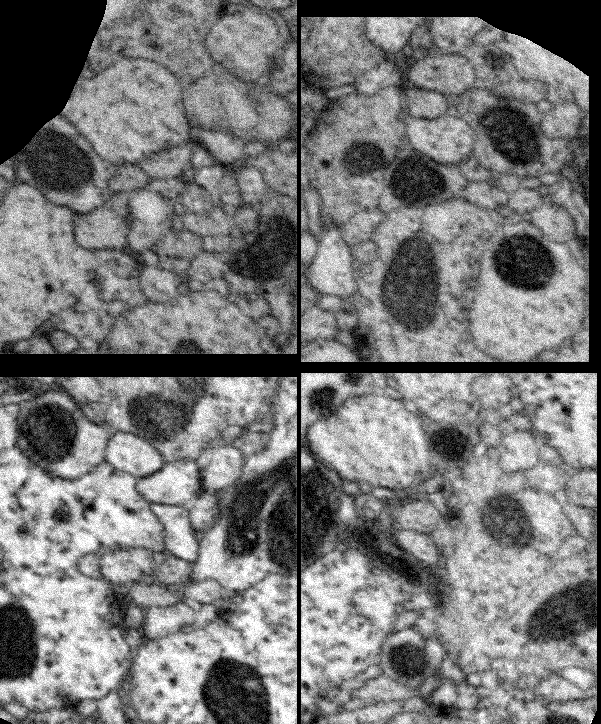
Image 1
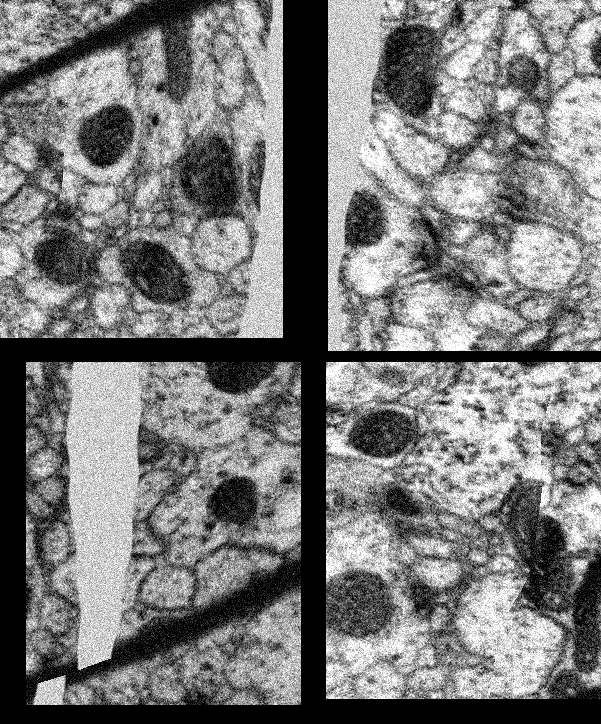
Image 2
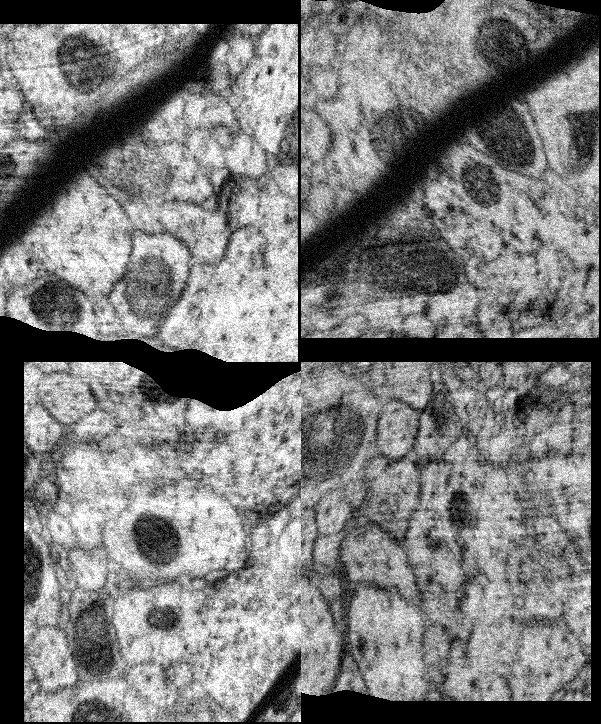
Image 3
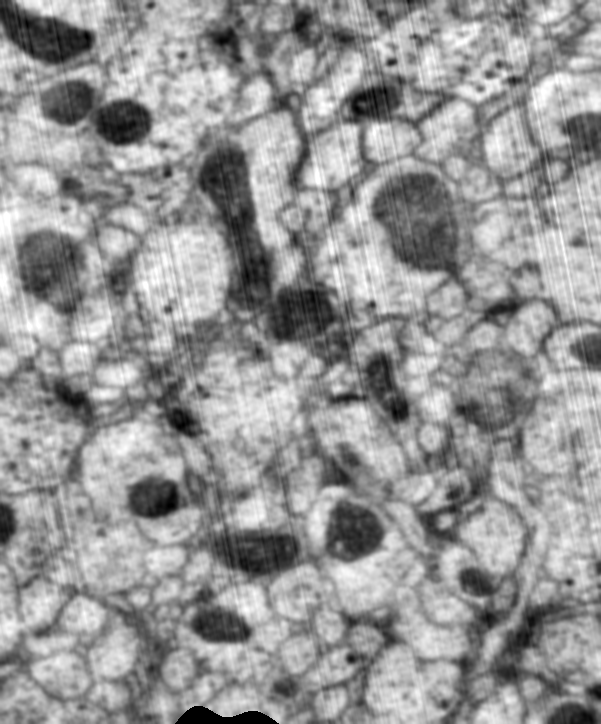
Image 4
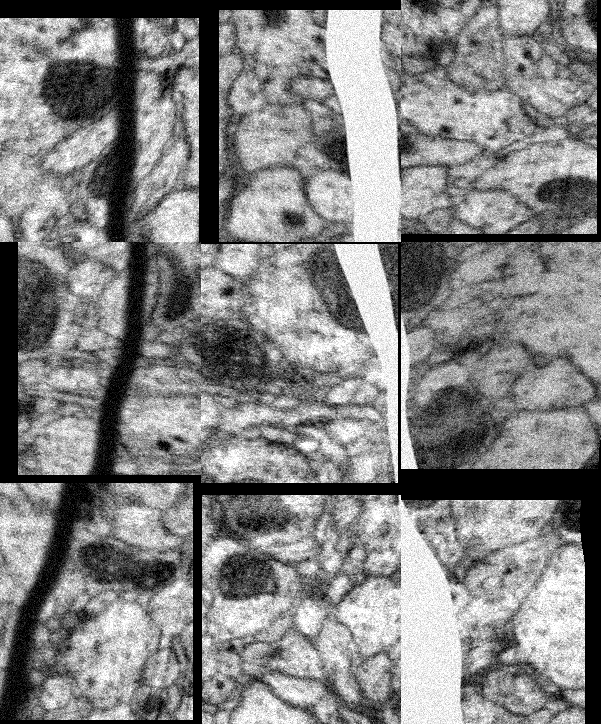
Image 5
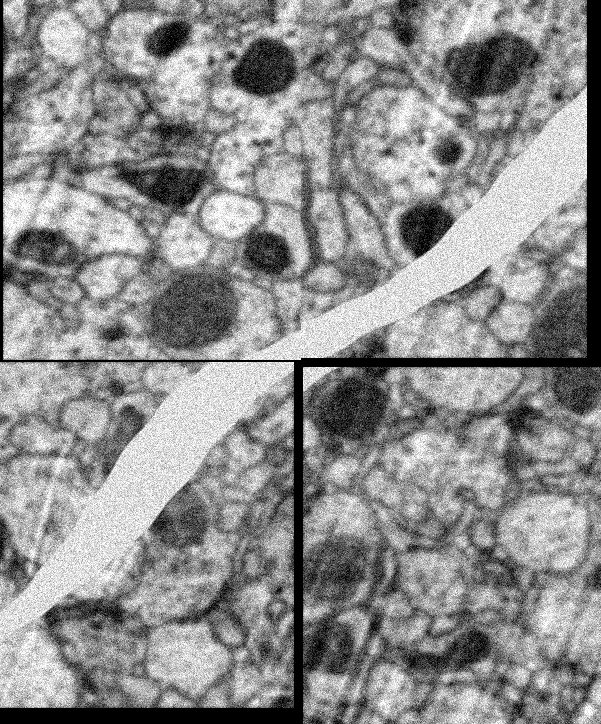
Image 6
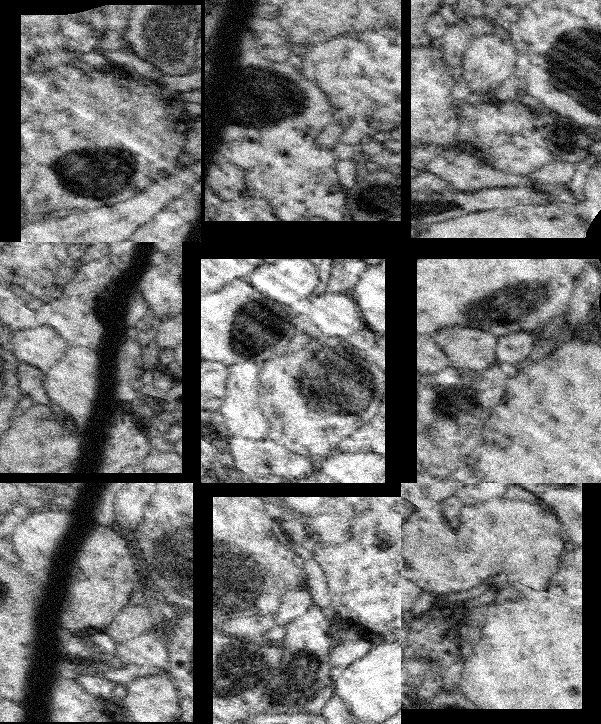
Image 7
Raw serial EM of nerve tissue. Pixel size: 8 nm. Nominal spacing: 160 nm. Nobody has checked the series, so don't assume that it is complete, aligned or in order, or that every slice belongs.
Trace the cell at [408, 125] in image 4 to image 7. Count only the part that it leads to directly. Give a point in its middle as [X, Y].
[291, 277]

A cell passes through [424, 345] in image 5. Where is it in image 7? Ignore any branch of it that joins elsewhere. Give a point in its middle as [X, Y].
[353, 469]

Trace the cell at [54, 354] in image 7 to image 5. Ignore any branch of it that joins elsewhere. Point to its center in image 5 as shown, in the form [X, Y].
[88, 278]

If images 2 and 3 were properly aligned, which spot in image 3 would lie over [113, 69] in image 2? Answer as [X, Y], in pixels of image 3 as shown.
[210, 557]

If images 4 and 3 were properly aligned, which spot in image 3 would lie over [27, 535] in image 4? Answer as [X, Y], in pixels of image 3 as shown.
[138, 407]

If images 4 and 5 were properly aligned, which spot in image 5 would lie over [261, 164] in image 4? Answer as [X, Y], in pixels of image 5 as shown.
[191, 204]

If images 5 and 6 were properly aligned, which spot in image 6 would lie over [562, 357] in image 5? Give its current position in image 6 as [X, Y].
[22, 406]

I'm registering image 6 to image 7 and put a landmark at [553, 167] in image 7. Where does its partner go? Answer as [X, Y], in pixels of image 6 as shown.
[15, 144]

